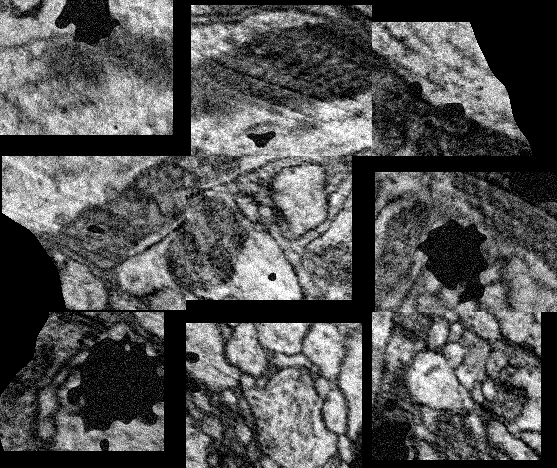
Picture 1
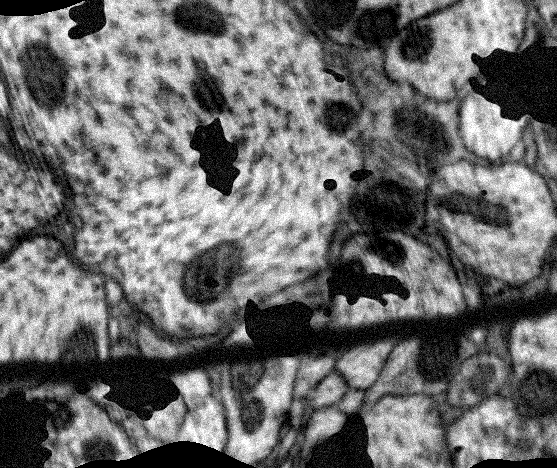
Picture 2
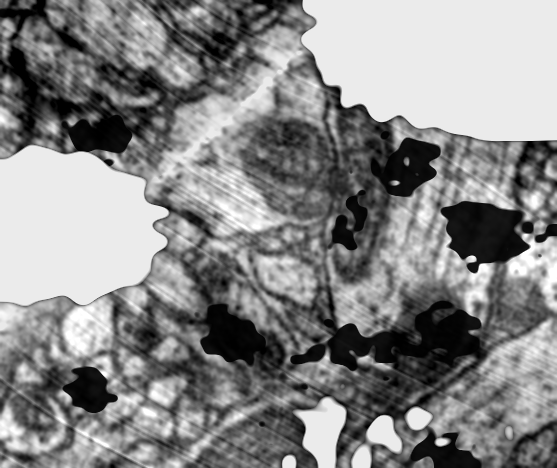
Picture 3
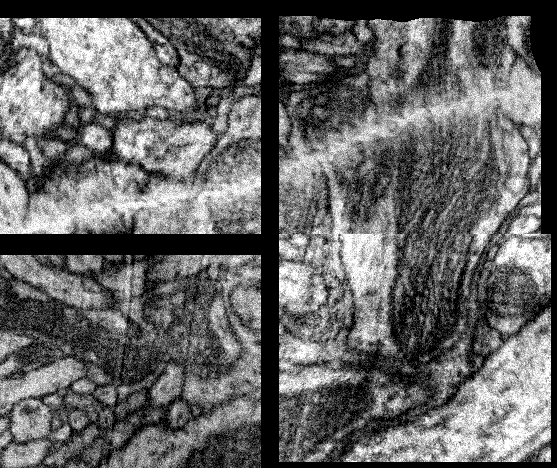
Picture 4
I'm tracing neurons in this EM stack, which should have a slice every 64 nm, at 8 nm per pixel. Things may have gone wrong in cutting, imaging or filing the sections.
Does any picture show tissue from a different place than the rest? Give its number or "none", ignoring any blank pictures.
2

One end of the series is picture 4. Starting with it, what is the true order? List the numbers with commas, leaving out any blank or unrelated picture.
4, 1, 3

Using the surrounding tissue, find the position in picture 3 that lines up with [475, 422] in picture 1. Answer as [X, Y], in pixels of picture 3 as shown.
[30, 359]

